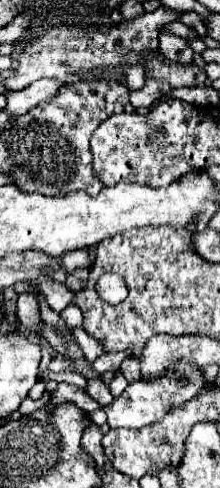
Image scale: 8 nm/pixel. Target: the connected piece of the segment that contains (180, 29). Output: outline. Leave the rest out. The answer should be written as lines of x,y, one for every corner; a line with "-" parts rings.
181,21
168,23
161,28
161,31
170,31
186,40
192,40
198,37
197,33
192,31
191,28

